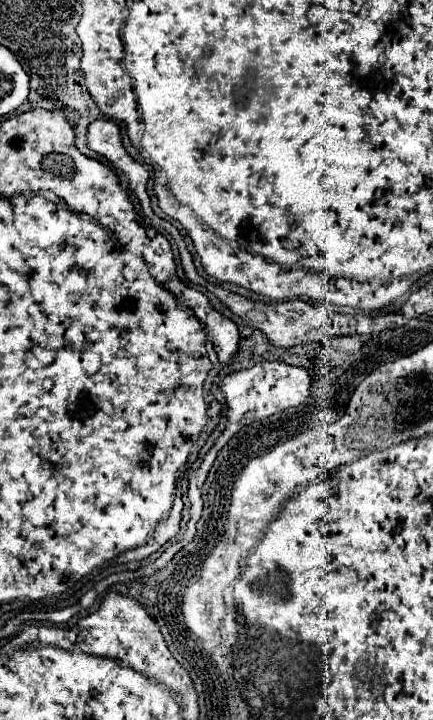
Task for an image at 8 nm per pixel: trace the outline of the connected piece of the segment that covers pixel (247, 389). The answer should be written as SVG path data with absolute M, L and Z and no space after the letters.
M279 361L259 363L259 365L253 365L253 367L249 367L249 369L241 369L241 371L235 371L235 373L225 375L225 377L221 379L221 383L219 383L219 391L223 393L223 397L225 397L225 401L227 401L227 405L229 405L229 409L227 409L227 425L225 425L221 437L215 441L215 445L213 445L213 447L209 449L209 453L205 455L203 463L199 465L199 469L195 469L195 471L189 475L189 491L187 491L187 497L189 497L189 501L191 501L191 519L189 519L189 523L187 523L185 537L183 537L179 543L173 543L171 547L167 547L167 549L161 553L161 557L159 557L157 561L153 561L151 565L147 565L147 567L143 567L143 569L139 569L139 571L133 573L131 571L123 571L112 574L112 576L106 577L109 579L103 579L97 583L95 586L95 600L93 587L92 590L83 595L79 600L79 609L81 609L79 613L91 607L97 597L99 597L103 591L108 590L110 586L119 582L129 583L133 581L133 579L137 579L137 577L143 577L145 573L153 573L153 571L157 571L157 569L163 569L163 567L173 559L173 555L175 555L179 549L183 549L183 545L187 545L187 543L191 541L191 537L193 537L193 533L195 533L195 523L199 521L201 509L203 509L201 485L205 483L207 473L209 473L209 467L213 465L213 461L215 461L219 449L221 449L235 433L239 433L245 425L249 425L249 423L253 423L253 421L259 421L259 419L265 419L265 417L269 417L269 415L273 415L273 413L279 413L279 411L283 411L283 409L289 409L289 407L295 407L295 405L305 403L305 401L309 399L309 395L311 395L309 389L311 389L311 377L309 377L309 373L307 373L303 367L293 367L293 365L285 365L285 363L279 363Z

